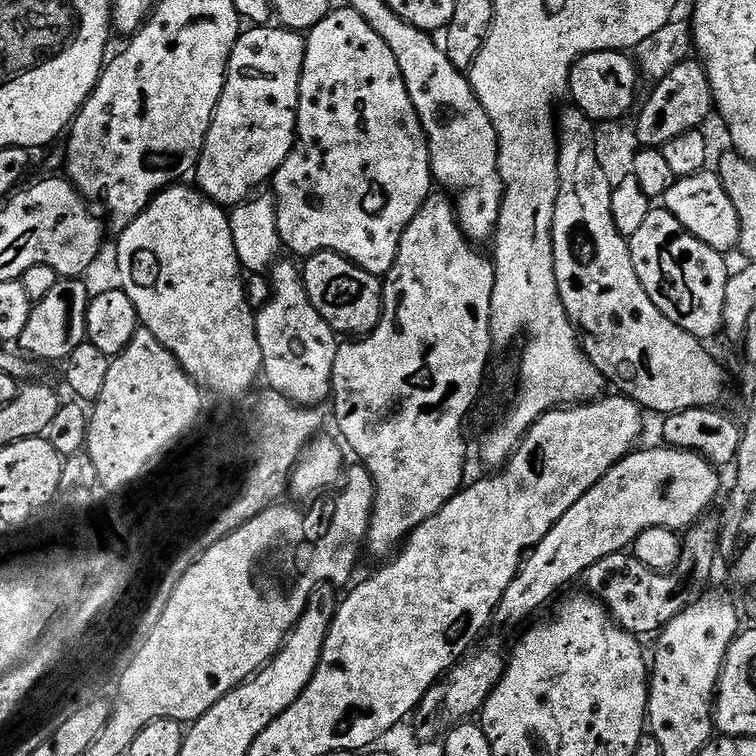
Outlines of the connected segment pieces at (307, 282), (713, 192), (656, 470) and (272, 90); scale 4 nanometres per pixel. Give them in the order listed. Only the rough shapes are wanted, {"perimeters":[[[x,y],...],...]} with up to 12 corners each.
{"perimeters":[[[337,252],[302,264],[318,314],[363,338],[384,312],[381,277]],[[715,171],[681,176],[662,198],[694,238],[731,253],[740,219]],[[690,450],[622,457],[524,557],[495,627],[523,629],[594,562],[687,530],[720,492]],[[241,31],[195,187],[221,206],[296,141],[306,40]]]}

